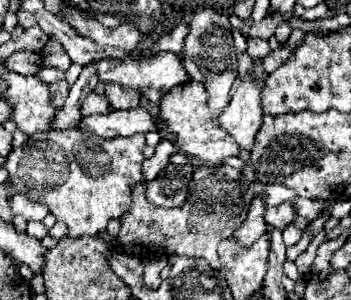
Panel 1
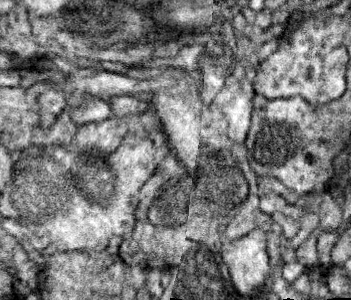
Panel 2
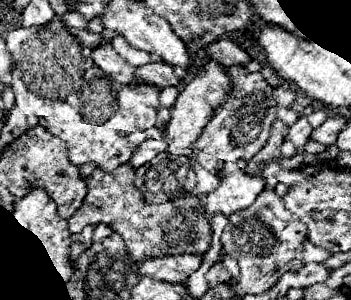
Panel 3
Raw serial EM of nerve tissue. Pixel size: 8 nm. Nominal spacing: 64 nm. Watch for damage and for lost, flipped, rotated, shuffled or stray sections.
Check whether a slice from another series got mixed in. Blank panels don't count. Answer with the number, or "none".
none

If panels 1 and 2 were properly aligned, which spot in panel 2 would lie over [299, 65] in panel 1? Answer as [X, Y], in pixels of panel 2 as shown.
[293, 53]

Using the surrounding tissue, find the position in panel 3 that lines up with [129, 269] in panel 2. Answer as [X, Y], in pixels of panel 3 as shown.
[85, 195]

